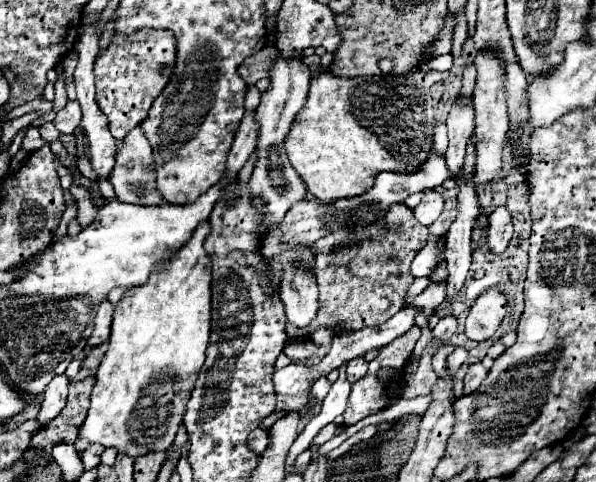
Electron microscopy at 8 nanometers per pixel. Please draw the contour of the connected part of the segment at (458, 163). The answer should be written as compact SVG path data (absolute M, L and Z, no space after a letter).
M453 104L445 124L449 128L449 148L445 154L447 168L461 170L463 158L465 158L465 146L467 146L467 140L473 136L473 126L475 126L473 106Z

